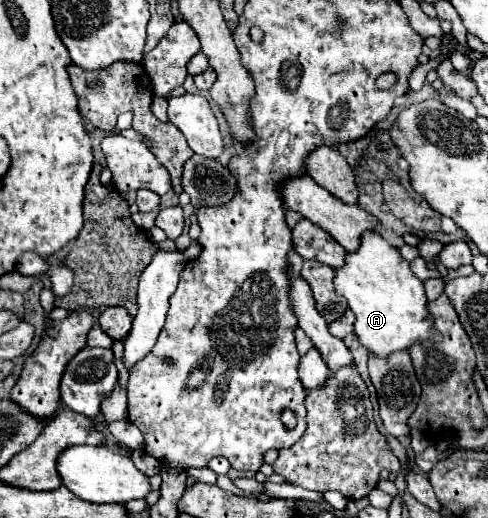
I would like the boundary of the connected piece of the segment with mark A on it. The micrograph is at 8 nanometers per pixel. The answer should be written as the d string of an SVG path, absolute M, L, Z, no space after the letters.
M366 230L360 238L360 250L358 252L348 252L344 258L344 266L334 270L334 290L346 298L350 310L356 316L354 332L358 340L362 342L364 348L378 356L390 356L396 350L410 348L418 340L432 338L432 324L424 322L428 318L428 308L426 308L426 294L424 294L424 282L420 282L414 272L410 270L410 264L402 258L398 248L394 248L388 240L382 238L380 232Z

